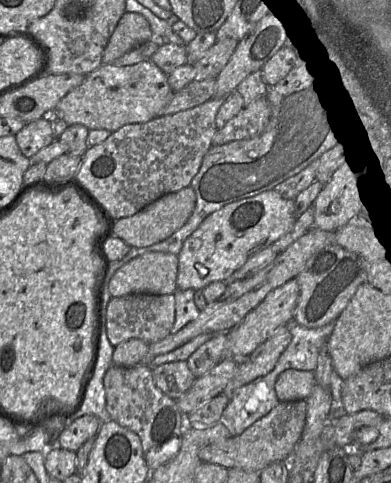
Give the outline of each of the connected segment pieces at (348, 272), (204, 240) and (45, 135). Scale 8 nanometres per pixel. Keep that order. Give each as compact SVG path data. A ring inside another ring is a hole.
M338 244L315 253L297 277L300 296L295 310L295 323L306 328L320 328L335 323L358 287L367 281L367 273L357 254Z
M275 190L227 204L204 219L192 235L185 240L178 254L177 289L201 291L212 282L228 281L233 273L242 268L252 255L272 246L274 242L289 233L293 229L295 221L293 200L283 198Z
M47 117L26 123L15 137L20 151L27 158L31 158L55 140L52 125Z

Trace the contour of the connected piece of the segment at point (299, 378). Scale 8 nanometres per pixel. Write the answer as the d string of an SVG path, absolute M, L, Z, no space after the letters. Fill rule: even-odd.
M287 369L277 377L275 393L279 401L305 400L315 384L314 371Z

